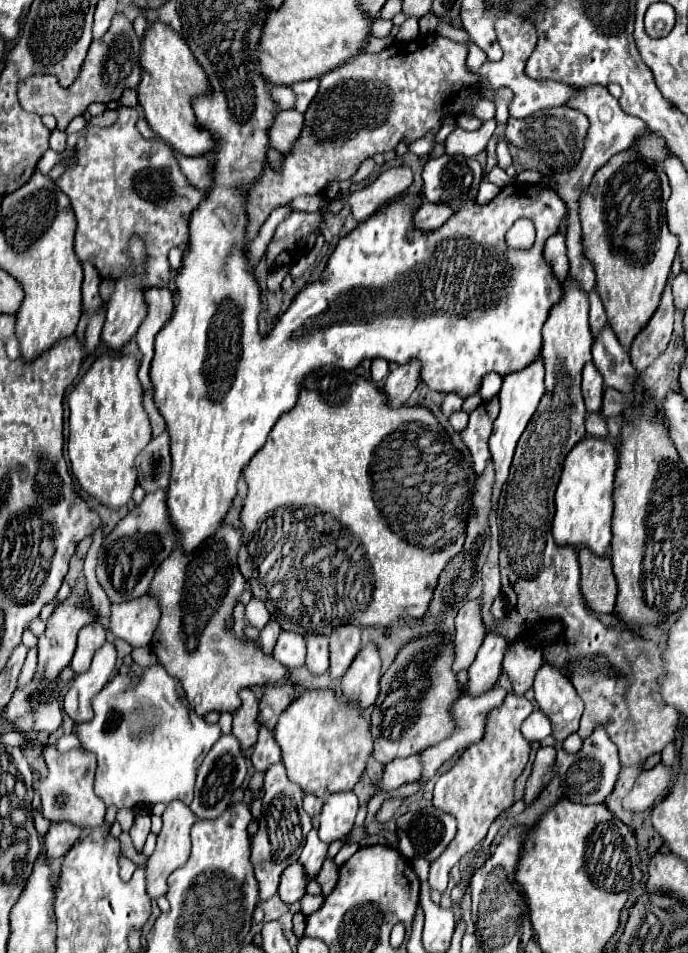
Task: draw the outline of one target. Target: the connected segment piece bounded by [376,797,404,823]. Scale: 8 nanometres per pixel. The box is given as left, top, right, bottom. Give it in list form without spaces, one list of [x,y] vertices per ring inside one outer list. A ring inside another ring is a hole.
[[[388,797],[388,799],[384,799],[380,811],[376,813],[376,823],[386,823],[398,811],[402,801],[404,801],[404,797]]]

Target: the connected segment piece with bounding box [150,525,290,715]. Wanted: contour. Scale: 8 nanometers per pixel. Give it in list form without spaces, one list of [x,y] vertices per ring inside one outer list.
[[[222,525],[214,537],[210,537],[202,547],[198,547],[192,555],[186,555],[180,547],[176,547],[168,559],[162,561],[162,565],[156,569],[156,575],[152,579],[150,591],[160,601],[162,617],[158,623],[158,629],[154,633],[154,651],[158,655],[158,663],[168,667],[170,675],[176,675],[180,681],[184,695],[190,703],[190,707],[198,715],[206,715],[210,711],[228,711],[234,713],[236,707],[240,707],[238,691],[242,687],[252,685],[274,685],[284,681],[290,675],[290,669],[278,663],[274,657],[264,655],[254,643],[244,643],[238,637],[234,637],[228,631],[226,619],[230,617],[236,597],[244,591],[246,581],[238,569],[236,557],[242,543],[242,531],[234,529],[230,525]]]

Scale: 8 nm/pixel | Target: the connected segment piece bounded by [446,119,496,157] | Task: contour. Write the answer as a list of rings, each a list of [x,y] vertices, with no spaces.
[[[490,119],[484,123],[482,129],[478,131],[466,131],[466,129],[460,129],[456,127],[448,139],[446,139],[446,153],[460,153],[460,155],[468,155],[468,157],[474,157],[478,155],[480,151],[486,149],[488,145],[488,139],[492,137],[496,129],[496,121]]]

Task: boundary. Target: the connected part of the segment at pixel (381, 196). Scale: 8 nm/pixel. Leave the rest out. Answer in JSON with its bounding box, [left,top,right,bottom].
[346,165,412,223]

